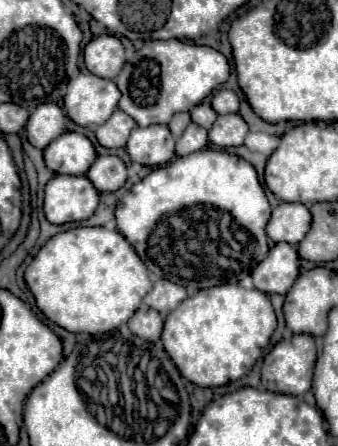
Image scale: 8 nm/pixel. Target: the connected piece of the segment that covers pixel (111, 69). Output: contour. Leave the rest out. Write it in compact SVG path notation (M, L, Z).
M98 35L84 47L84 63L90 73L114 79L126 63L124 45L114 35Z

